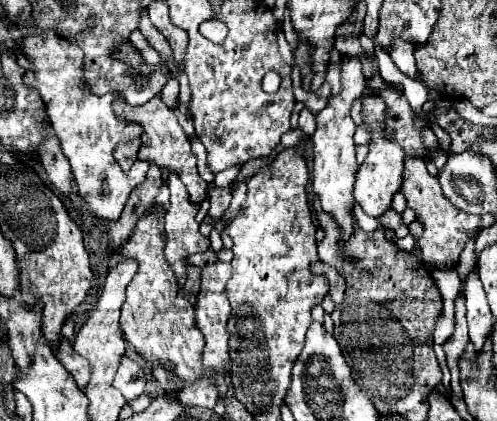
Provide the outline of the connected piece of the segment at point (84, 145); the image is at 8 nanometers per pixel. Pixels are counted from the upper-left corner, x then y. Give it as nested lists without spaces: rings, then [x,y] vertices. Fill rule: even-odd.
[[[45,31],[45,37],[25,37],[19,49],[19,65],[27,71],[25,83],[35,87],[47,105],[47,117],[61,143],[61,151],[71,163],[79,195],[87,201],[93,215],[101,221],[117,221],[125,201],[135,185],[145,179],[149,167],[131,167],[123,173],[111,157],[121,141],[129,141],[129,121],[115,115],[113,101],[117,93],[97,97],[89,91],[83,77],[83,51],[55,31]]]

